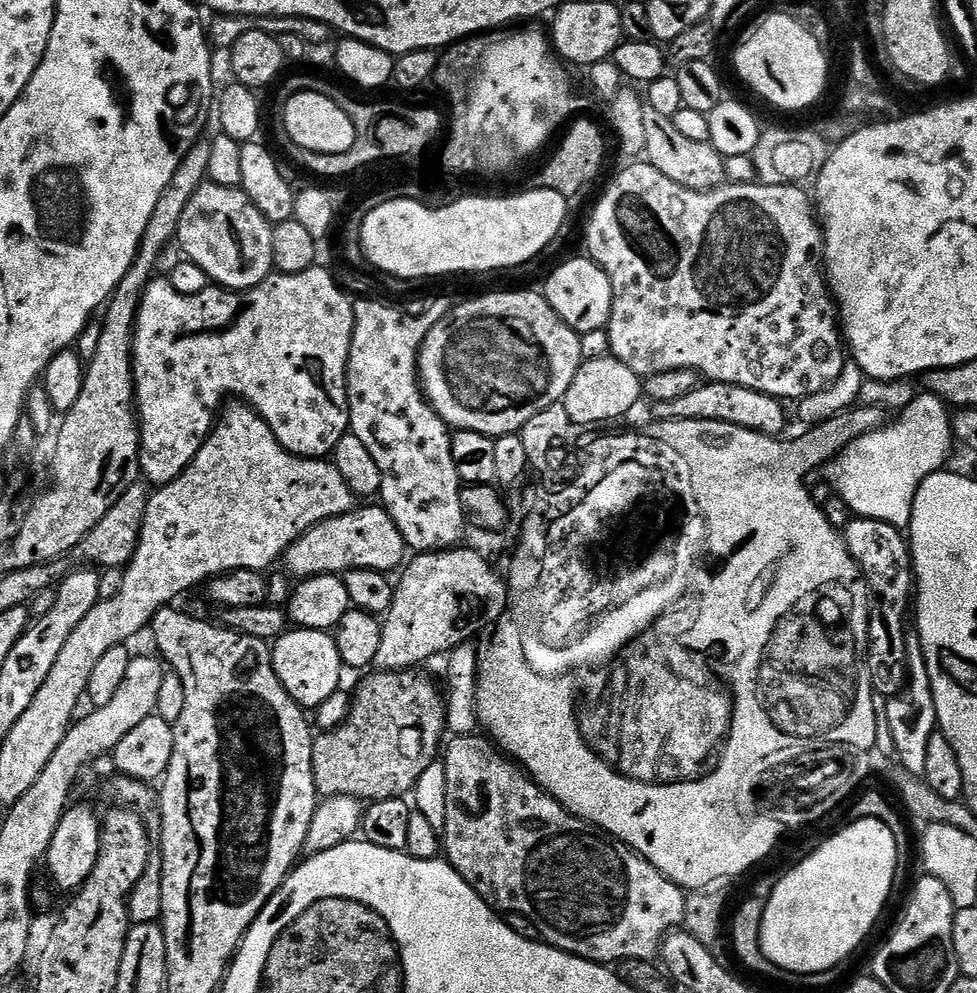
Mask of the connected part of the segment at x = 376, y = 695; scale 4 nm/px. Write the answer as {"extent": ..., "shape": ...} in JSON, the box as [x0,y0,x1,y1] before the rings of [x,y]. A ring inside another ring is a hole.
{"extent":[312,670,446,802],"shape":[[[376,670],[368,675],[372,674],[354,691],[352,708],[348,711],[346,722],[332,732],[315,737],[312,745],[312,773],[317,793],[321,797],[352,796],[361,802],[403,797],[413,791],[422,772],[441,755],[442,741],[446,736],[446,700],[441,689],[439,692],[435,682],[430,677],[423,676],[420,670]]]}

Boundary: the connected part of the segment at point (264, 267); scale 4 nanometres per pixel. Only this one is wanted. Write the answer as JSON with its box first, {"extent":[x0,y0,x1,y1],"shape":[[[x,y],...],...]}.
{"extent":[175,182,274,292],"shape":[[[206,182],[194,190],[194,198],[190,198],[186,210],[182,213],[182,222],[178,222],[175,243],[179,244],[181,253],[192,264],[197,264],[213,285],[229,289],[233,292],[245,292],[248,288],[256,288],[268,276],[273,275],[274,269],[274,238],[272,237],[273,225],[250,202],[246,193],[239,188],[218,186]]]}

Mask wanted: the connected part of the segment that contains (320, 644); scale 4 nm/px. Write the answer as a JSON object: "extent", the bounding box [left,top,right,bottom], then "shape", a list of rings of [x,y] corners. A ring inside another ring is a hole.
{"extent":[271,628,345,710],"shape":[[[296,628],[284,632],[271,645],[272,665],[282,682],[282,686],[294,698],[294,702],[305,710],[314,710],[330,694],[341,691],[340,672],[345,666],[340,660],[335,635],[309,628]]]}

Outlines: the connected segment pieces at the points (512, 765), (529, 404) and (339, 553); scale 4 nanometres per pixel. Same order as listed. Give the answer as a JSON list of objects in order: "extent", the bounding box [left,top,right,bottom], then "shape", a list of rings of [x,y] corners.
[{"extent":[442,734,686,966],"shape":[[[473,734],[449,739],[442,757],[446,766],[446,824],[445,832],[442,835],[442,852],[448,863],[451,864],[452,869],[489,906],[504,914],[517,912],[526,918],[530,918],[530,922],[534,922],[534,926],[538,926],[540,940],[543,943],[558,949],[560,952],[569,952],[571,956],[591,960],[593,964],[616,966],[619,965],[621,960],[655,961],[661,955],[664,937],[669,932],[679,929],[684,923],[684,911],[686,910],[684,889],[679,888],[674,882],[670,882],[670,878],[662,875],[650,862],[646,862],[646,858],[642,858],[632,849],[627,848],[618,838],[609,836],[602,829],[595,828],[593,824],[588,824],[582,818],[567,812],[549,792],[544,791],[524,771],[517,761],[501,752],[487,735]]]},{"extent":[420,291,584,437],"shape":[[[539,291],[536,292],[492,292],[489,296],[476,296],[473,300],[468,300],[465,304],[457,303],[453,307],[451,313],[446,318],[442,318],[442,322],[438,322],[438,326],[434,326],[426,334],[426,338],[422,342],[420,347],[420,387],[424,390],[424,396],[428,399],[429,404],[431,404],[432,409],[444,419],[444,423],[451,426],[456,430],[474,430],[478,434],[486,434],[490,437],[498,436],[510,436],[519,433],[522,426],[526,426],[526,422],[530,422],[530,418],[534,418],[534,414],[539,414],[541,410],[546,410],[546,406],[551,404],[558,404],[563,401],[566,390],[570,386],[570,382],[574,382],[574,374],[578,374],[580,365],[584,360],[584,355],[582,354],[582,346],[580,345],[581,333],[575,332],[570,326],[566,326],[566,322],[562,322],[562,318],[555,310],[553,310],[550,305],[548,305],[548,299],[544,297]]]},{"extent":[282,506,406,578],"shape":[[[357,506],[338,518],[318,522],[318,526],[306,530],[306,534],[299,536],[288,547],[282,557],[283,567],[296,578],[343,574],[352,568],[395,573],[405,563],[406,545],[390,514],[383,507],[375,507]]]}]

